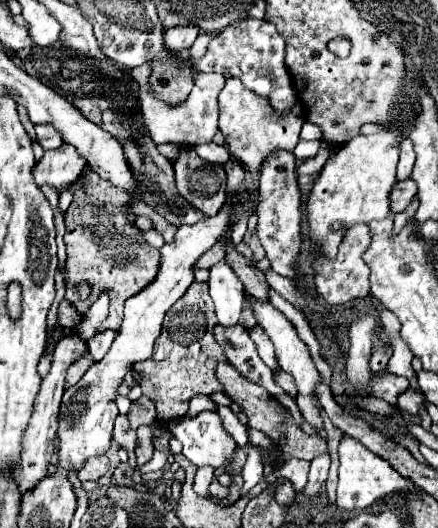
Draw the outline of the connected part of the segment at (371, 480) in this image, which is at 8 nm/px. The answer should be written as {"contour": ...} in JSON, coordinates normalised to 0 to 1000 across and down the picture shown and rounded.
{"contour":[[[783,826],[774,837],[774,924],[769,924],[769,962],[774,966],[815,966],[829,970],[838,958],[856,955],[856,947],[879,936],[906,928],[952,928],[934,909],[925,909],[911,894],[893,886],[893,879],[861,860],[842,856],[820,833],[801,826]]]}

